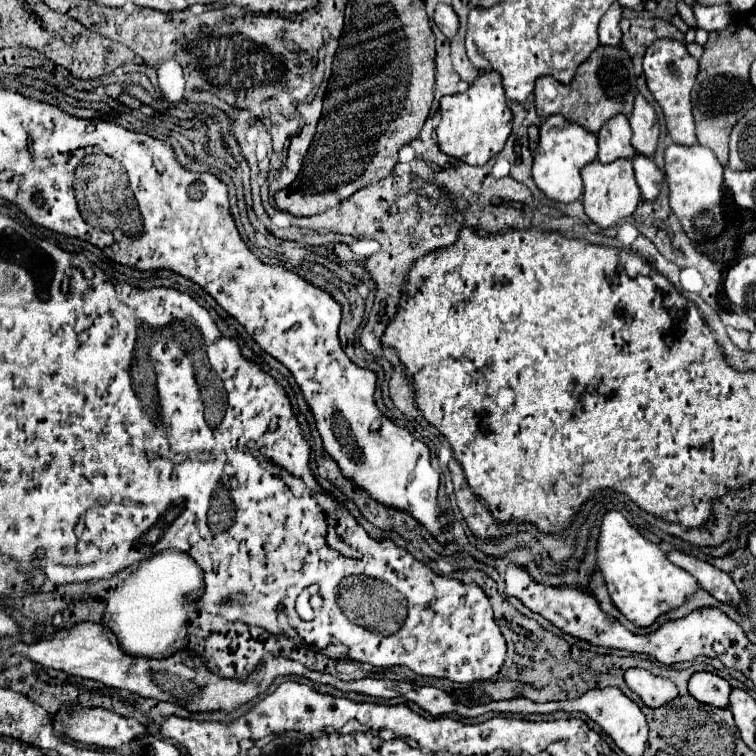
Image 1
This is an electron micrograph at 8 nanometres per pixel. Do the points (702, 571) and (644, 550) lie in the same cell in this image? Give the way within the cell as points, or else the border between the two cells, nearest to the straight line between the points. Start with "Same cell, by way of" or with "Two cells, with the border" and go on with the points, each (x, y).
Two cells, with the border (667, 553), (668, 558), (676, 566), (692, 574), (698, 581), (701, 589)

